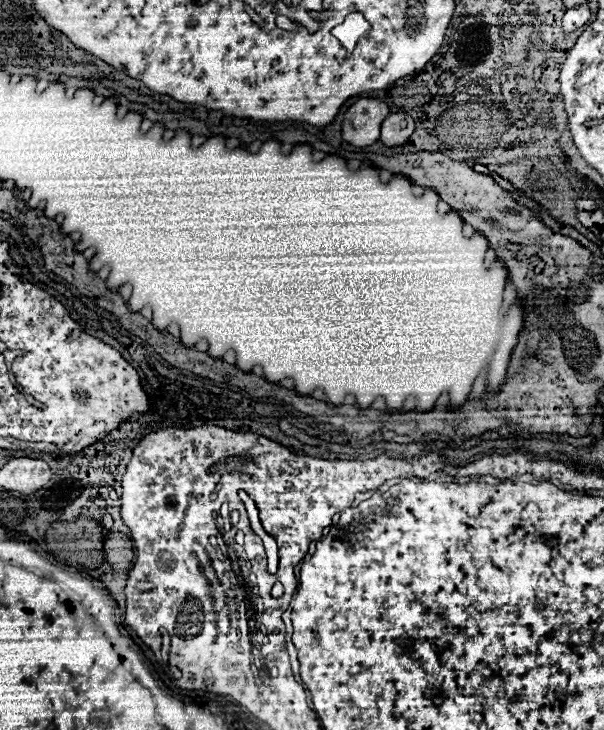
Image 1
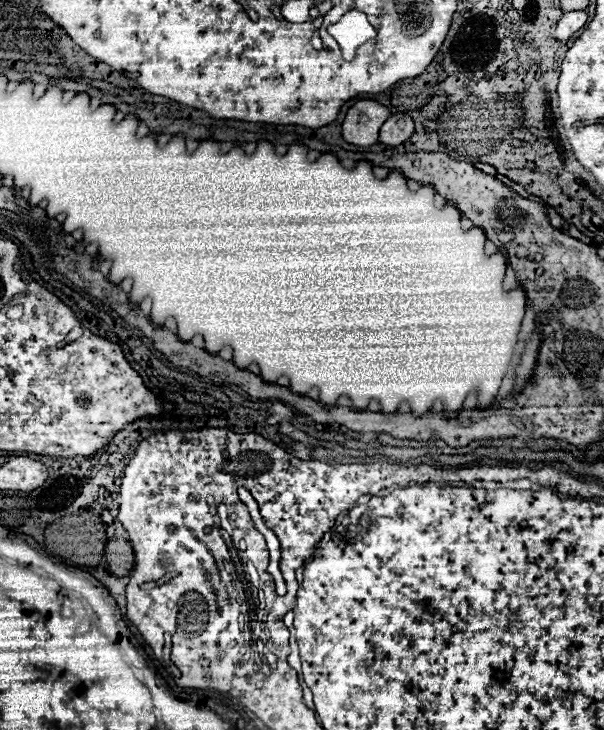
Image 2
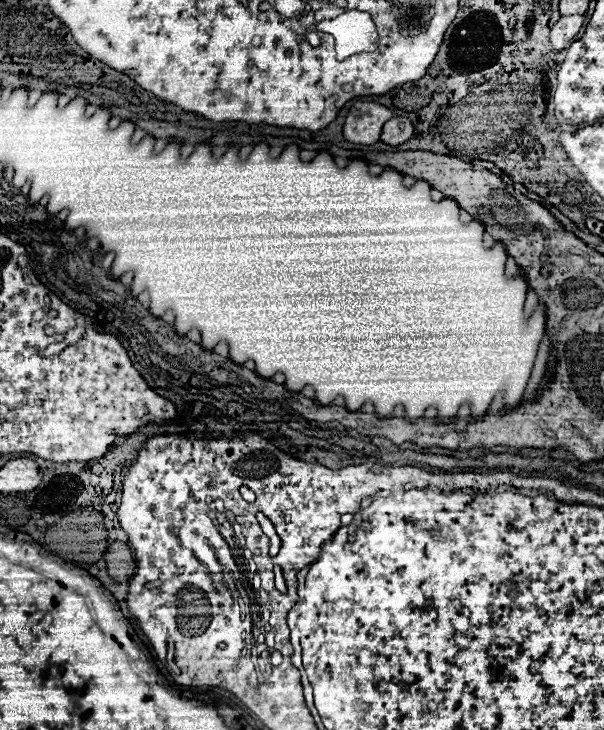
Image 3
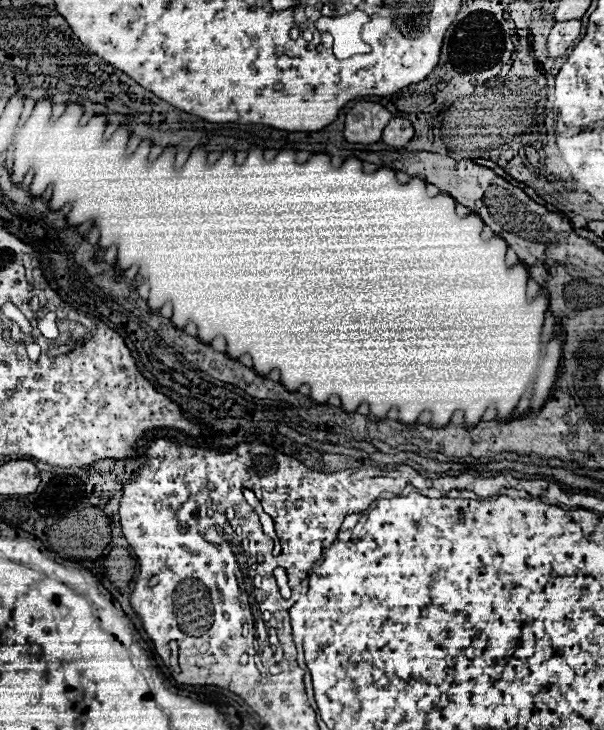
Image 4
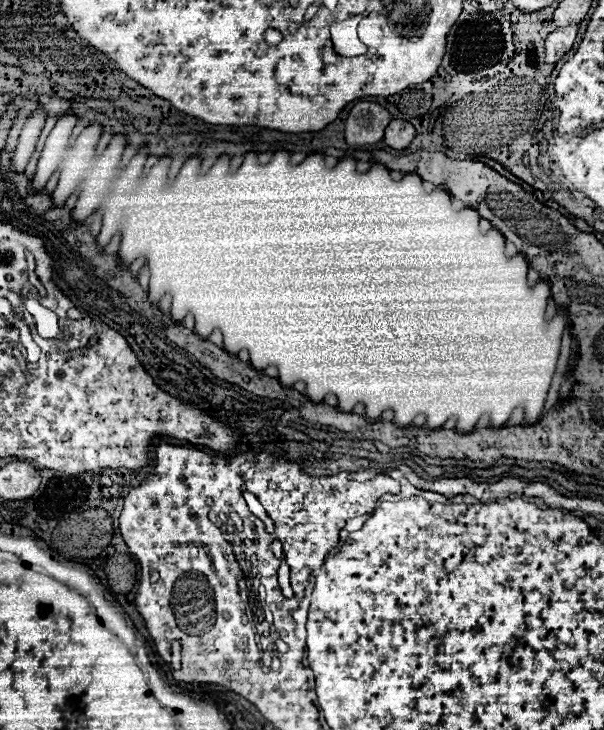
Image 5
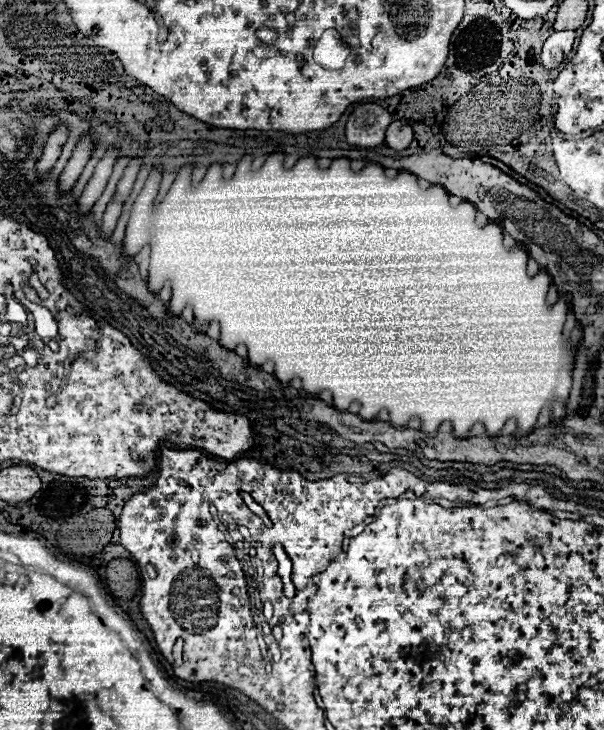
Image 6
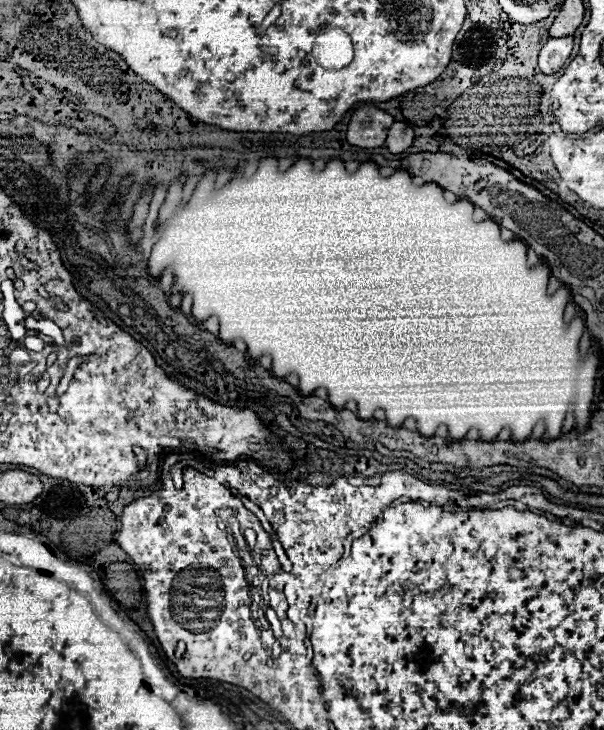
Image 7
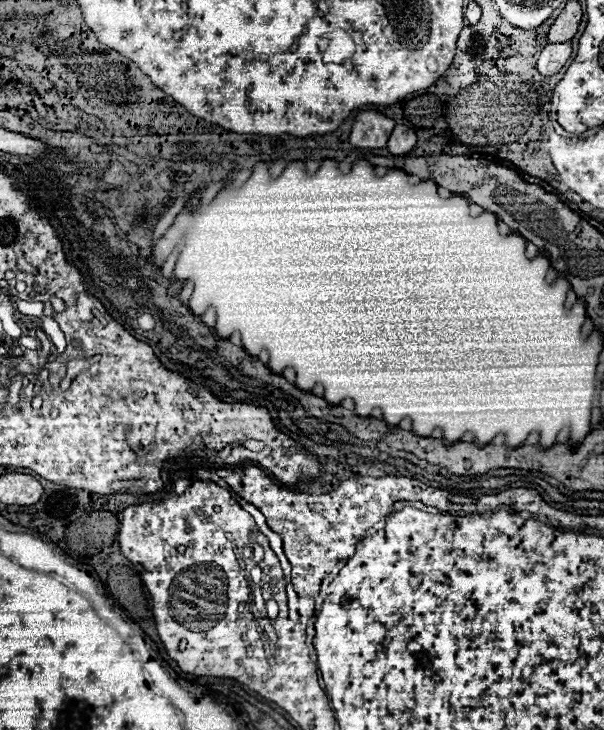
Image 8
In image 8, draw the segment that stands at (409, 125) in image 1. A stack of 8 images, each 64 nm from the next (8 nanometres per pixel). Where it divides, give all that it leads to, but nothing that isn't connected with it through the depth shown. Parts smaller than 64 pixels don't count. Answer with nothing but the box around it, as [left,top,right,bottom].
[388,124,416,154]

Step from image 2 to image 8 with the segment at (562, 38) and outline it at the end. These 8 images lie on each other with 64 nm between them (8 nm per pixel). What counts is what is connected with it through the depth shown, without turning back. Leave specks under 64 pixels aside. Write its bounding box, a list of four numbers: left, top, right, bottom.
[538,42,572,76]

